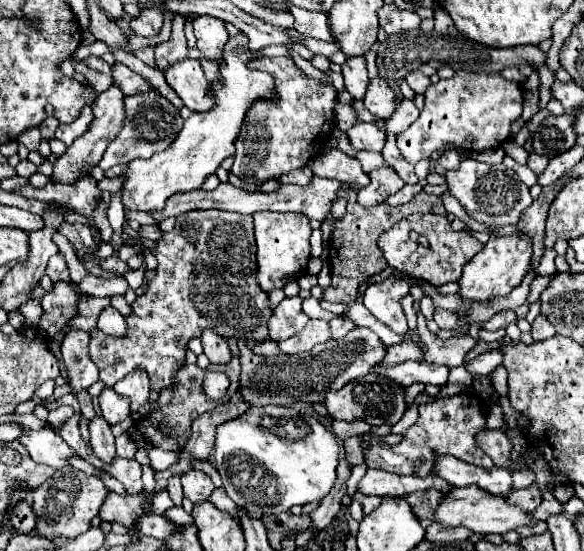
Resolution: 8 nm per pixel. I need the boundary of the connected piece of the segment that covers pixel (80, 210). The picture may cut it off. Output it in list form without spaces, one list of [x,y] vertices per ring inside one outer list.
[[[83,176],[73,184],[47,184],[45,188],[37,190],[31,184],[19,188],[19,194],[41,200],[41,202],[61,202],[63,206],[69,206],[75,214],[81,214],[93,222],[95,228],[99,228],[105,242],[109,242],[113,229],[107,219],[109,208],[109,192],[103,192],[97,188],[97,182],[91,176]]]

